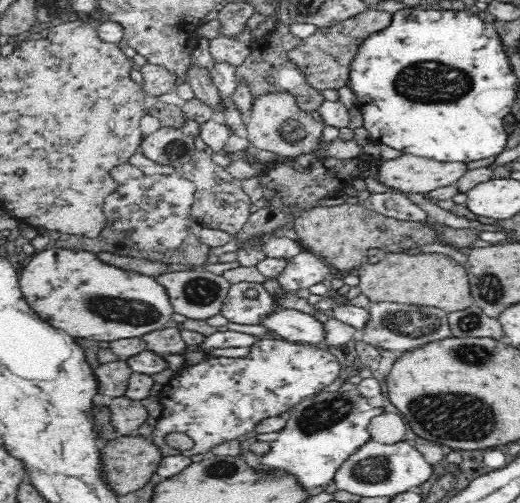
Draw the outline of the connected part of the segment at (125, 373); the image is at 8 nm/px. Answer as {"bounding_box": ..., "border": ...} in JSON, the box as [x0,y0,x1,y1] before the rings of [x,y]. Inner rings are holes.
{"bounding_box":[93,359,133,397],"border":[[[118,359],[115,362],[100,363],[93,370],[98,380],[98,392],[109,397],[125,397],[125,391],[133,370],[128,361]]]}

